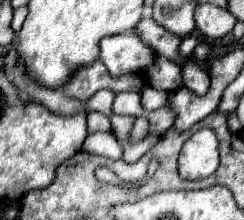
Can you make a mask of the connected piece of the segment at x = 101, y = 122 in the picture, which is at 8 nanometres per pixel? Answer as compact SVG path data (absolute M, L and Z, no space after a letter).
M88 112L86 114L86 122L88 122L88 134L112 132L112 124L110 124L108 116L104 116L100 112Z

